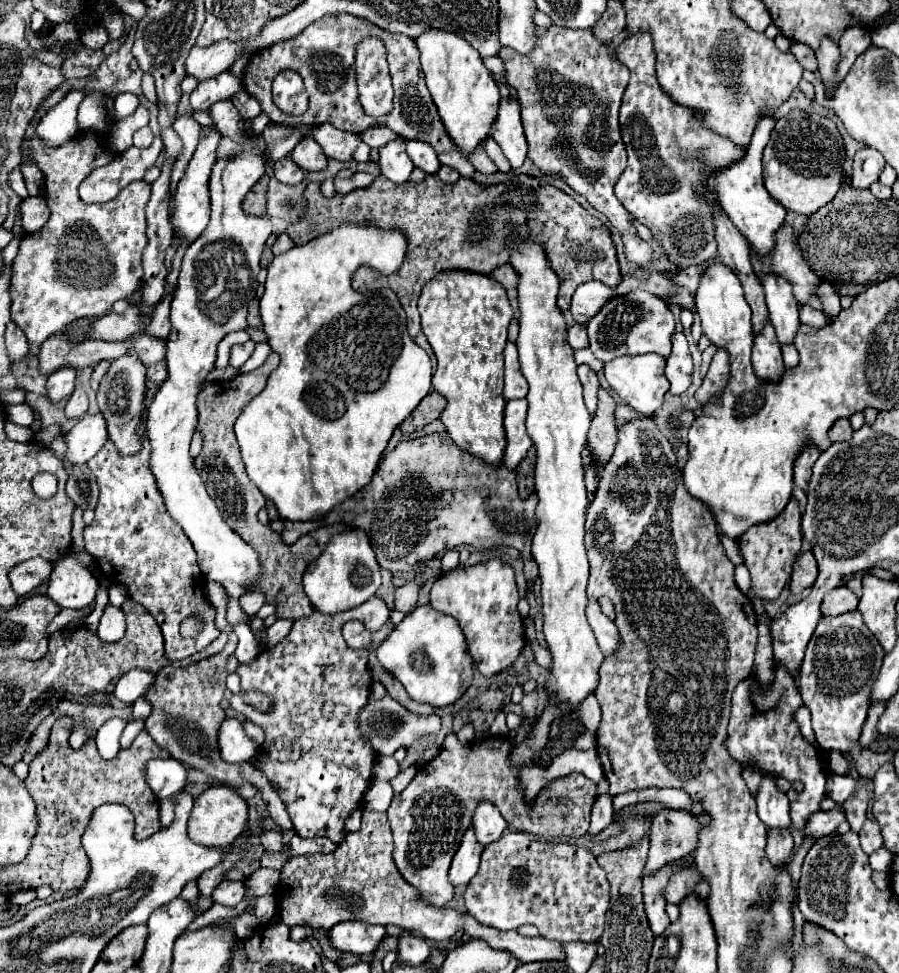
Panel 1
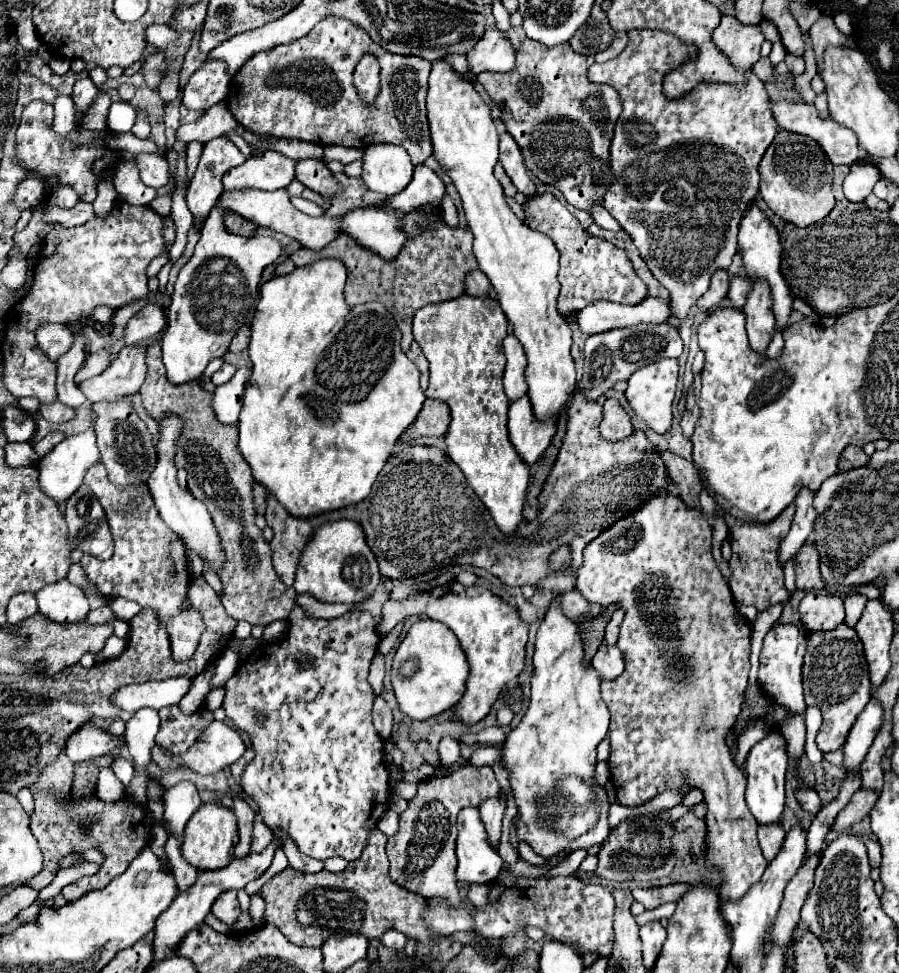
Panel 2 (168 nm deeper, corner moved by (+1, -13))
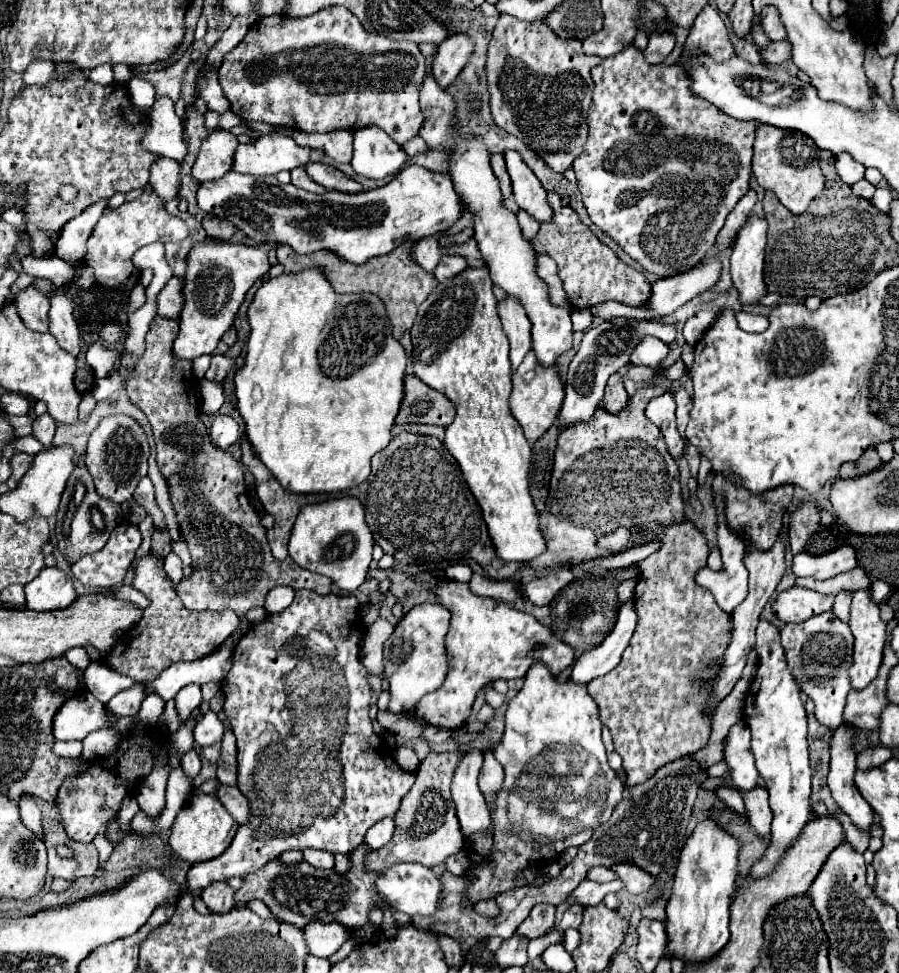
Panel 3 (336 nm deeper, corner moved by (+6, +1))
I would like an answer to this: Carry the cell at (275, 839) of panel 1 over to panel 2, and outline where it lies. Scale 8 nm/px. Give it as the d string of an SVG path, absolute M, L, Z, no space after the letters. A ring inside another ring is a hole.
M255 814L253 836L251 836L251 852L263 852L263 848L267 848L267 844L271 840L273 840L273 832L265 826L263 818L259 814Z

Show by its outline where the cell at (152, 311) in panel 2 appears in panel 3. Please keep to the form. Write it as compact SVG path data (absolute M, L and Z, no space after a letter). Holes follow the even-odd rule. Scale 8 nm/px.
M170 278L168 284L160 290L158 298L156 298L156 314L162 318L178 318L180 310L182 310L182 280L180 278Z

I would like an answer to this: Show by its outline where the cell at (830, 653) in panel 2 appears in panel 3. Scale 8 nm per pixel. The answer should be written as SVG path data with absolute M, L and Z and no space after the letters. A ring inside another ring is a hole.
M824 612L800 624L786 624L782 628L782 646L786 650L790 672L796 678L800 690L814 700L816 720L830 730L836 730L842 724L842 710L850 692L848 670L852 662L852 644L854 638L848 624L838 620L834 612Z

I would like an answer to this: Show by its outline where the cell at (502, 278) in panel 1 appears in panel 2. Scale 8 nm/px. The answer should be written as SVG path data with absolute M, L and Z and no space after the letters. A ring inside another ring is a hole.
M471 270L465 276L465 294L467 296L487 296L491 284L487 280L487 276L483 276L481 270Z

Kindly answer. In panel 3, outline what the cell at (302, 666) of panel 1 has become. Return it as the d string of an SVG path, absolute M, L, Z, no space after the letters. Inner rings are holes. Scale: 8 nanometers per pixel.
M296 590L294 602L284 612L268 614L264 622L252 626L240 638L240 642L236 644L236 650L232 654L232 668L226 674L226 678L222 680L222 690L224 690L224 712L228 716L228 722L232 724L232 732L236 734L236 740L238 740L238 788L242 790L242 794L248 798L248 802L252 806L252 818L248 824L238 828L238 832L236 832L232 844L226 848L226 852L222 852L214 860L206 860L206 862L198 862L198 864L190 866L190 870L186 874L186 890L188 892L202 890L204 886L208 886L216 880L228 880L232 876L244 878L246 874L262 868L266 862L278 858L286 850L320 848L320 850L328 850L332 854L338 854L338 852L348 854L364 842L364 836L370 826L374 826L378 820L382 820L386 816L394 818L394 814L400 806L400 800L404 798L404 794L408 794L408 790L412 788L416 778L414 778L414 772L406 772L396 764L396 760L388 752L384 740L380 736L376 736L372 730L372 722L368 718L370 700L372 700L372 688L368 684L370 672L366 670L366 666L360 660L360 642L362 642L364 634L366 634L366 626L360 618L360 602L356 596L352 596L352 594L350 596L336 596L336 594L320 596L312 590Z

